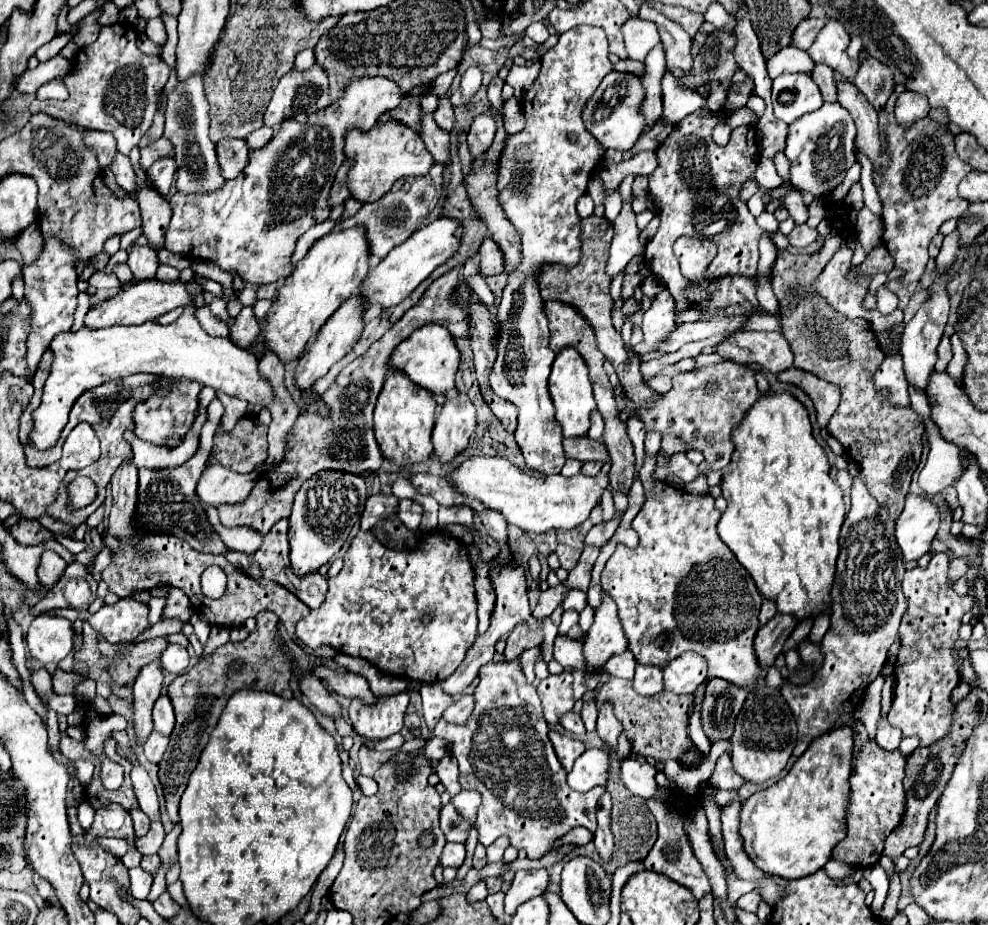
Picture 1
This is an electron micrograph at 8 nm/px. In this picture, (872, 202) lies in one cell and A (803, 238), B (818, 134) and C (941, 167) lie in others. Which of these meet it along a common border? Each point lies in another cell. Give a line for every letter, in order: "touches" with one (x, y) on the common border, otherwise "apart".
A: apart
B: touches (855, 156)
C: touches (876, 191)

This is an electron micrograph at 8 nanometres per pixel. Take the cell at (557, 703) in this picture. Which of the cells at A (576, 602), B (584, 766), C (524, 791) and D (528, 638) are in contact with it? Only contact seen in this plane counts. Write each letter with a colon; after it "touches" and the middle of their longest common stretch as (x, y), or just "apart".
A: apart
B: apart
C: touches (541, 707)
D: apart

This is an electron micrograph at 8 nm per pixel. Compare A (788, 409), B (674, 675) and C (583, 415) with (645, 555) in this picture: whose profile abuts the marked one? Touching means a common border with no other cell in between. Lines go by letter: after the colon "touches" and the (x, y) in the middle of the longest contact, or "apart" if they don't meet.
A: touches (737, 558)
B: touches (692, 652)
C: apart

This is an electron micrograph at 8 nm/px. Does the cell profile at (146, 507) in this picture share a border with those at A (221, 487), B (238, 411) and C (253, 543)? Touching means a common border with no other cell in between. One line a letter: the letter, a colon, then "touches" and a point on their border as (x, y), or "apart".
A: touches (198, 479)
B: touches (223, 412)
C: touches (213, 527)

